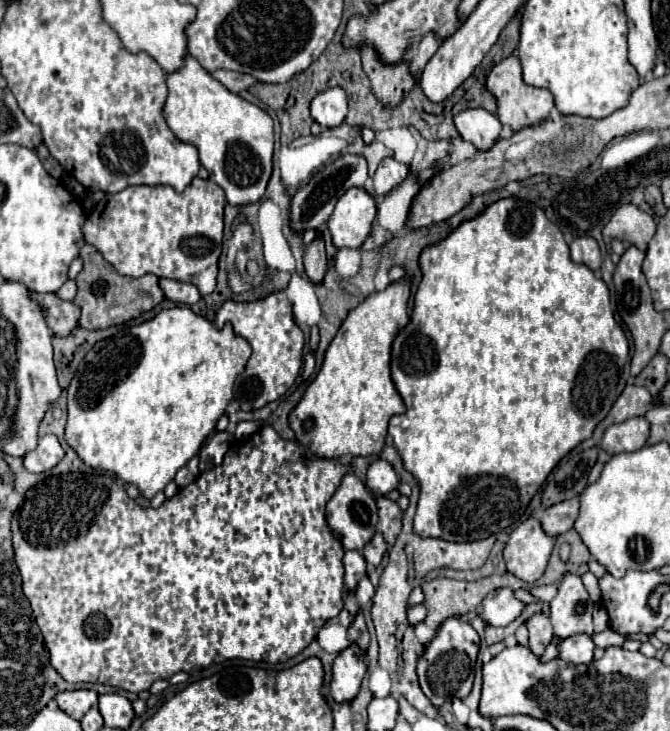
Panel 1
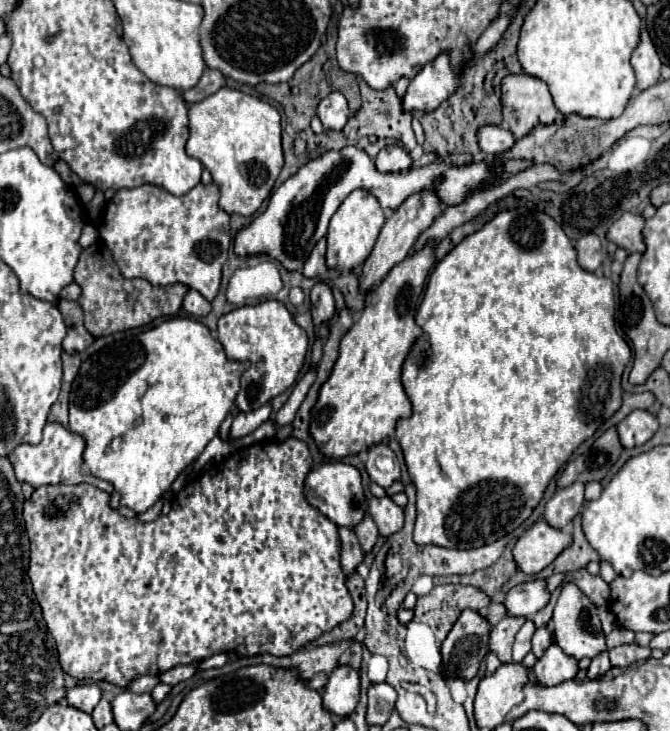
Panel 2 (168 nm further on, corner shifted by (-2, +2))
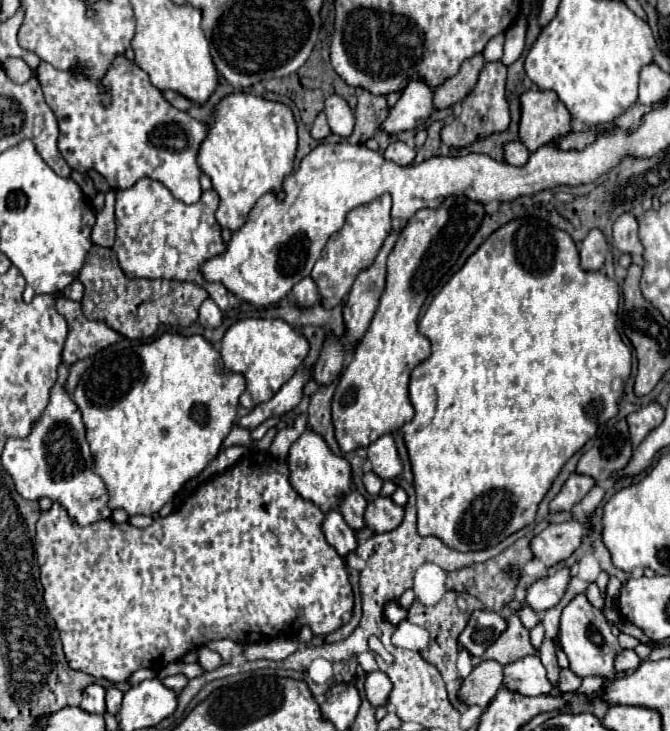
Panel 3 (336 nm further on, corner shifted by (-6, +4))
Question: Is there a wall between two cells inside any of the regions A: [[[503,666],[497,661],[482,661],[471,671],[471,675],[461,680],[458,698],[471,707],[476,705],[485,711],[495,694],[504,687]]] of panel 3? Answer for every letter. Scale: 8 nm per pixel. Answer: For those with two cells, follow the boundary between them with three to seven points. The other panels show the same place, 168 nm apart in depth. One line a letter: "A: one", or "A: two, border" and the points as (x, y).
A: one

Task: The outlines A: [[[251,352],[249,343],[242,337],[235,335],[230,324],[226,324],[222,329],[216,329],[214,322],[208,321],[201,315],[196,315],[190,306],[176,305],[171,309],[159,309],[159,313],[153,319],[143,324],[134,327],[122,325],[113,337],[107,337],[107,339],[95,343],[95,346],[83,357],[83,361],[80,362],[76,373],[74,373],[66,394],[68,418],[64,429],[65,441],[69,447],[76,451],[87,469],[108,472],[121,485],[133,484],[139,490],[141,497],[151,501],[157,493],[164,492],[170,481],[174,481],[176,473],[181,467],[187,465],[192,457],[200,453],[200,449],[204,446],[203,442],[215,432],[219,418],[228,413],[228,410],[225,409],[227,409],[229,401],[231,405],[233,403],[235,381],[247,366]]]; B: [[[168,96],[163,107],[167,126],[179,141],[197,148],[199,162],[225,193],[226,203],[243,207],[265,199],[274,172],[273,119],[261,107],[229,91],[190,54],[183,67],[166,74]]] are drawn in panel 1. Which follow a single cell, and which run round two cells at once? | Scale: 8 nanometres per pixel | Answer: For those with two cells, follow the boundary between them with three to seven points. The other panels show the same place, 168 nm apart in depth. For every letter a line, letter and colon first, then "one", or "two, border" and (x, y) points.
A: one
B: one

